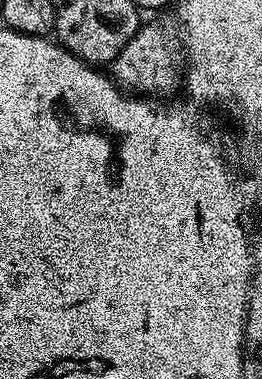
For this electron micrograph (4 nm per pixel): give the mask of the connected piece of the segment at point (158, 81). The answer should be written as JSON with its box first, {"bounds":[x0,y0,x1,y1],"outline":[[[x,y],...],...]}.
{"bounds":[110,20,186,99],"outline":[[[145,20],[140,30],[118,51],[110,66],[110,76],[121,89],[153,99],[168,99],[182,85],[182,66],[186,57],[182,52],[182,41],[175,32],[171,33],[160,21]]]}

